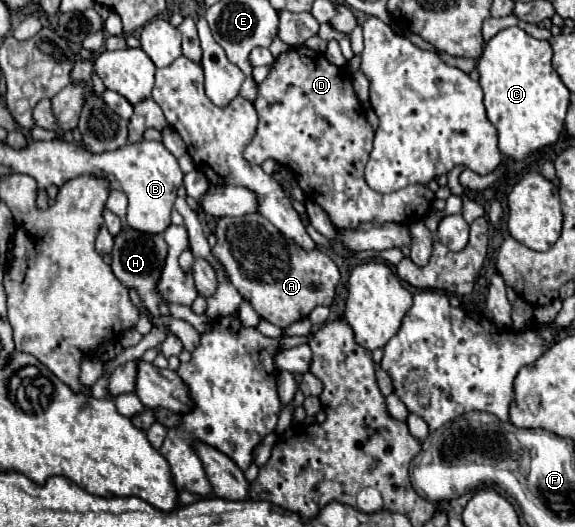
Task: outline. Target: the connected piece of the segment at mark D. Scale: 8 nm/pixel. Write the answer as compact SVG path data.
M306 46L278 54L266 80L258 84L254 108L258 112L258 128L244 150L244 158L250 164L262 164L268 158L272 158L278 164L290 168L306 198L324 208L336 230L354 230L364 222L412 224L422 220L424 214L432 208L434 192L422 184L412 184L392 194L380 194L368 188L364 180L364 166L373 149L375 131L364 116L362 104L352 88L350 74L330 64L330 60L324 54L308 50Z

